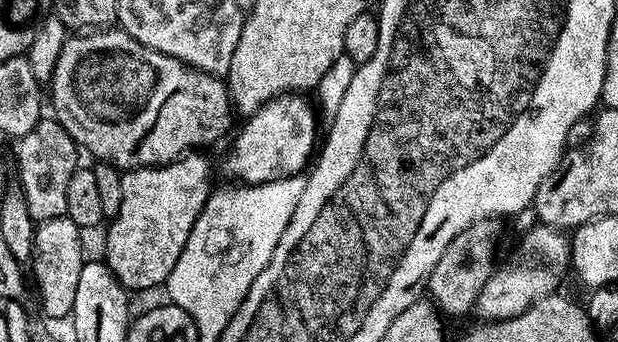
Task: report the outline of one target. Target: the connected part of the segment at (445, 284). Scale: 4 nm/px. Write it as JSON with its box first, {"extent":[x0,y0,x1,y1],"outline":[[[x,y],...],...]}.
{"extent":[425,218,502,319],"outline":[[[497,218],[475,221],[449,242],[441,260],[437,260],[437,268],[433,268],[425,290],[428,295],[431,293],[430,301],[448,319],[459,318],[462,314],[472,313],[475,310],[475,302],[481,296],[481,288],[485,288],[497,266],[495,252],[501,234],[501,225],[502,221]]]}

